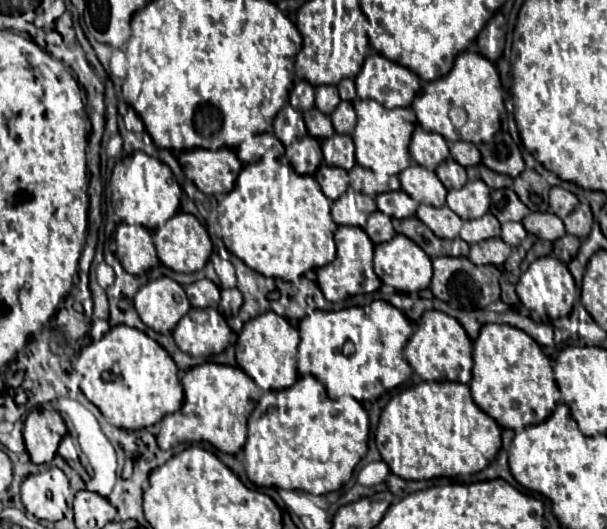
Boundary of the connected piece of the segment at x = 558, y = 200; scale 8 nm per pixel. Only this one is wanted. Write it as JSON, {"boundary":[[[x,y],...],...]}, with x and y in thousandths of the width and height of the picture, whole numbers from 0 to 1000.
{"boundary":[[[908,355],[904,363],[904,389],[908,389],[908,401],[911,405],[921,405],[921,412],[931,412],[947,389],[951,389],[951,371],[931,355]]]}

